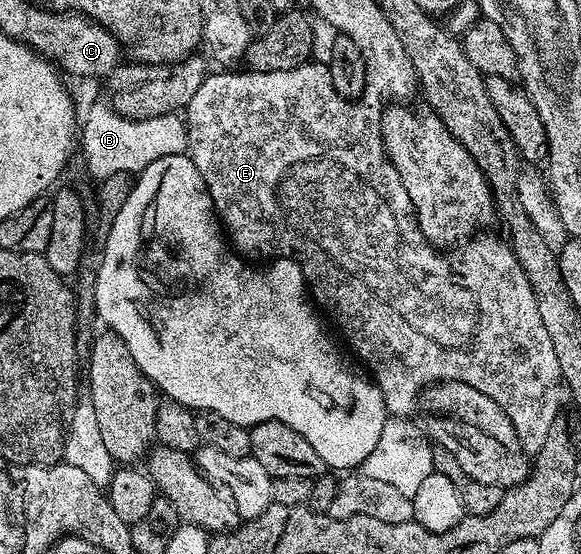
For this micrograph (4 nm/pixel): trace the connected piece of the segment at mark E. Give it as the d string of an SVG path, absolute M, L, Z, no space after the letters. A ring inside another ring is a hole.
M307 62L298 65L296 69L276 70L274 73L251 70L236 71L240 70L216 70L213 76L212 73L205 75L202 86L198 86L198 91L194 94L194 98L190 98L186 109L188 152L194 166L198 166L198 170L206 182L212 205L216 207L216 215L226 229L227 239L233 249L245 258L253 258L252 256L294 257L296 263L300 265L305 285L315 307L322 312L324 308L325 314L336 323L337 330L344 335L345 342L356 351L357 358L368 367L367 375L372 383L378 386L392 416L404 416L406 412L404 408L410 407L415 400L417 403L418 393L425 386L441 380L461 380L474 386L474 390L482 390L482 394L486 394L486 398L494 398L494 402L498 402L498 406L502 406L502 410L506 410L506 414L518 434L518 442L524 447L524 451L529 454L535 453L536 449L542 446L542 442L546 442L546 434L550 434L554 422L561 415L562 377L558 366L558 354L554 354L554 346L550 343L550 334L546 334L546 326L542 326L542 314L538 314L538 302L534 302L534 290L530 286L518 258L514 258L511 247L501 237L500 241L496 236L480 236L481 234L473 235L467 242L445 252L433 248L425 240L416 221L416 212L412 208L410 194L406 194L406 186L402 186L402 178L398 178L398 170L394 170L394 166L388 161L387 154L384 153L384 139L380 133L381 116L372 116L372 112L370 112L372 104L374 104L374 110L382 108L382 105L378 103L380 84L372 84L372 88L364 88L363 96L355 102L349 102L334 90L330 70L327 63L324 62ZM350 268L446 268L448 280L454 286L466 290L474 298L474 318L470 324L470 332L466 336L462 336L460 340L454 340L452 344L440 342L438 338L432 338L432 336L420 332L414 324L410 324L404 318L404 314L396 306L392 306L386 298L382 298L370 284L366 284L366 280L360 274L352 272Z

